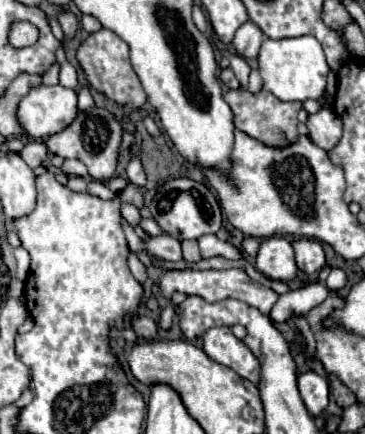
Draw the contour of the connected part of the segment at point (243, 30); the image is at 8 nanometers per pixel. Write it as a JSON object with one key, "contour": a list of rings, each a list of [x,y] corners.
{"contour":[[[250,19],[238,27],[232,45],[236,49],[236,53],[240,53],[244,59],[254,59],[260,53],[264,41],[264,33],[260,31],[260,27],[256,23],[252,23]]]}

